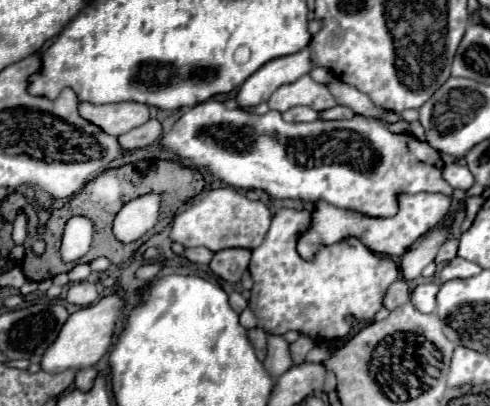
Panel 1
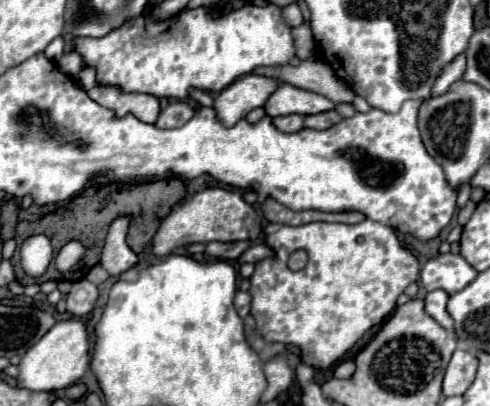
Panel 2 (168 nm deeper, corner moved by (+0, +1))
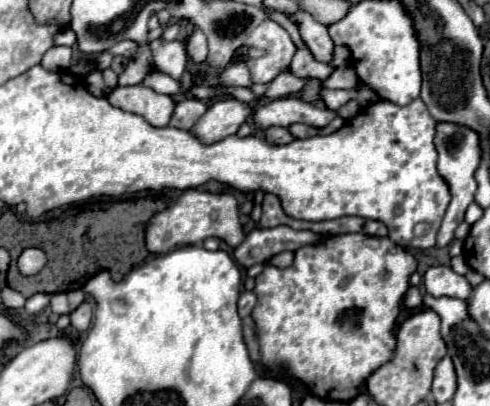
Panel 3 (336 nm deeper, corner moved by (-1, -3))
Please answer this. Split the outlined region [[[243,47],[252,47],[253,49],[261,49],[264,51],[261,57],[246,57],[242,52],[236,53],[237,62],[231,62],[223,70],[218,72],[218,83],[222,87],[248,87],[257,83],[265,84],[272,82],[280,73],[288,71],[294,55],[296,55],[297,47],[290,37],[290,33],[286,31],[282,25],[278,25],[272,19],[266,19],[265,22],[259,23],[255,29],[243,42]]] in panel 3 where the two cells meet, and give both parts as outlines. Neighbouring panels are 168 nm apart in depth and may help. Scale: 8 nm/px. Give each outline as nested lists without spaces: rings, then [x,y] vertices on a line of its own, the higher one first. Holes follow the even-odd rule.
[[[272,19],[259,23],[243,42],[243,47],[264,51],[261,57],[246,57],[236,53],[237,62],[245,64],[250,72],[250,81],[255,84],[272,82],[280,73],[288,71],[297,47],[282,25]]]
[[[231,62],[225,69],[219,70],[217,77],[222,87],[250,88],[253,85],[248,67],[240,62]]]

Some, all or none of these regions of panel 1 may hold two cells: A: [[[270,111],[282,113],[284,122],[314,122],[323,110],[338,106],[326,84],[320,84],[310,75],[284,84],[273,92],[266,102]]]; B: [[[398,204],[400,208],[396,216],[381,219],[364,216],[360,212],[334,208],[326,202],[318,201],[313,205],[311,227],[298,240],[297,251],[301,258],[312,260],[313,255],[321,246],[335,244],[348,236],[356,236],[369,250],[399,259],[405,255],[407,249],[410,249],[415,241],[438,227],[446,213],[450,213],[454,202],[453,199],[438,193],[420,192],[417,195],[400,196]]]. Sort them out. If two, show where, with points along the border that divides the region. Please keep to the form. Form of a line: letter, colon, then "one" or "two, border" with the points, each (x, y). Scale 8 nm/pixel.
A: two, border (320, 112), (312, 107), (296, 105), (282, 113)
B: one

